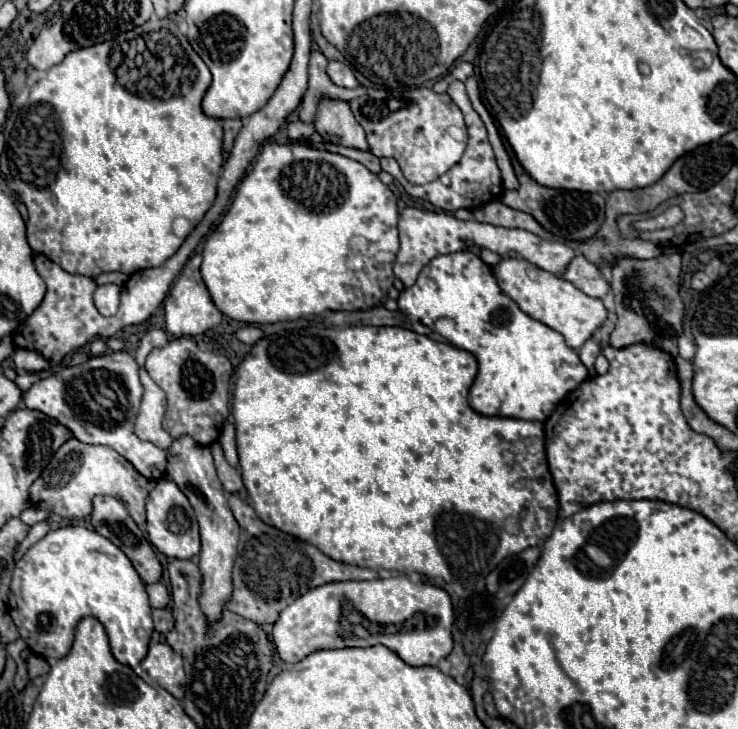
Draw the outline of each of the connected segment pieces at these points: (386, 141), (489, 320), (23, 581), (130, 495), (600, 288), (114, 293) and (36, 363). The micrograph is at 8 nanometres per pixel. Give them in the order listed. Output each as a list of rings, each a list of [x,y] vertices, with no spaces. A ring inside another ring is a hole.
[[[321,51],[311,53],[309,61],[309,87],[305,99],[301,99],[299,119],[313,123],[317,115],[317,103],[321,99],[347,101],[357,123],[367,133],[367,143],[375,157],[397,159],[405,179],[411,183],[431,183],[457,165],[467,147],[467,129],[459,107],[447,93],[435,93],[427,87],[413,89],[373,89],[359,85],[357,89],[343,89],[331,83],[325,73],[327,59]]]
[[[469,249],[435,257],[425,267],[425,277],[419,277],[413,287],[401,291],[397,303],[409,319],[421,321],[427,327],[431,327],[433,323],[433,329],[441,333],[451,345],[465,349],[477,357],[479,373],[469,391],[469,405],[481,415],[545,421],[553,413],[557,403],[589,377],[587,367],[579,359],[579,353],[565,343],[563,335],[523,313],[519,305],[499,289],[493,279],[491,267],[485,265],[479,255]]]
[[[61,527],[49,531],[23,555],[13,571],[9,611],[21,639],[35,655],[47,661],[65,657],[71,649],[79,619],[97,615],[109,635],[113,657],[129,665],[137,675],[143,671],[141,661],[147,655],[153,633],[145,585],[127,555],[109,539],[87,527]]]
[[[71,437],[57,449],[41,477],[31,485],[31,503],[65,519],[83,519],[87,517],[87,501],[95,495],[111,495],[125,503],[137,525],[143,525],[145,499],[151,487],[151,481],[137,473],[137,469],[115,449],[107,445],[85,445]]]
[[[577,255],[571,265],[567,267],[567,273],[565,273],[565,279],[571,281],[577,289],[581,289],[585,295],[589,297],[595,297],[595,299],[605,299],[605,295],[609,293],[611,285],[609,281],[605,279],[603,271],[587,261],[583,255]]]
[[[101,285],[95,291],[95,307],[103,315],[115,315],[119,307],[119,295],[121,287],[119,285]]]
[[[15,349],[13,363],[15,363],[15,367],[25,369],[29,373],[43,371],[43,369],[49,369],[51,367],[49,361],[41,353],[35,353],[35,351],[29,351],[29,349]]]

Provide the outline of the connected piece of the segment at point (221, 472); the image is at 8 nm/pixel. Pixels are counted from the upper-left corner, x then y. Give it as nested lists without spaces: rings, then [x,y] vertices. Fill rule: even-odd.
[[[219,441],[211,443],[211,445],[209,445],[209,449],[211,449],[213,457],[215,457],[217,475],[219,475],[221,483],[223,483],[223,489],[225,489],[227,493],[237,493],[237,491],[243,487],[243,481],[241,481],[239,471],[237,471],[235,467],[231,467],[231,465],[225,461],[225,457],[223,457],[223,449],[221,449]]]

